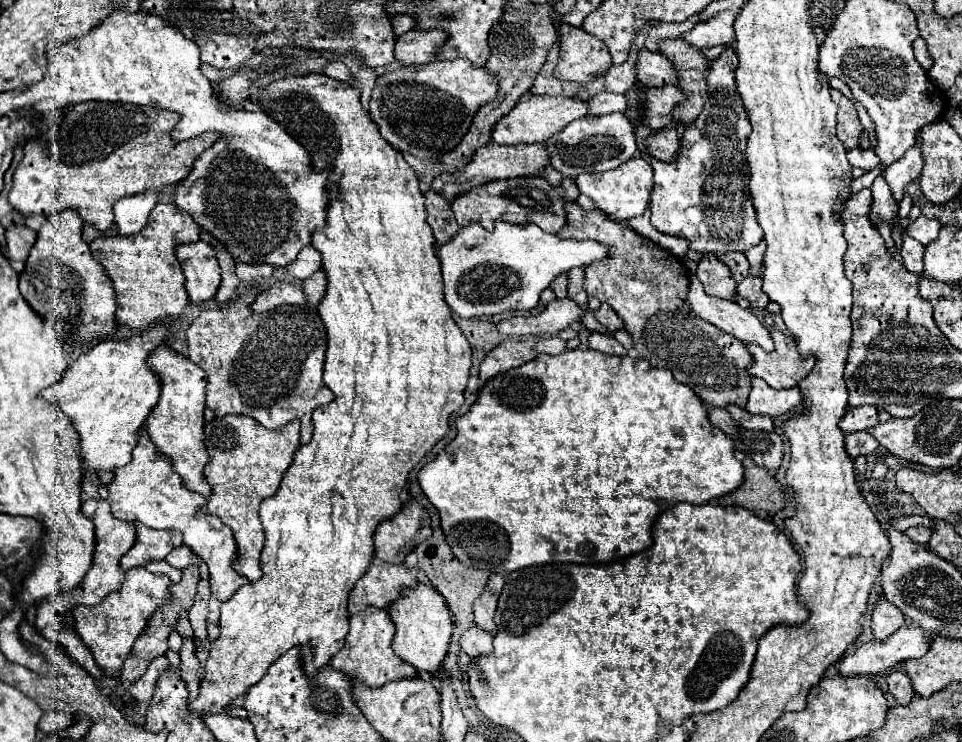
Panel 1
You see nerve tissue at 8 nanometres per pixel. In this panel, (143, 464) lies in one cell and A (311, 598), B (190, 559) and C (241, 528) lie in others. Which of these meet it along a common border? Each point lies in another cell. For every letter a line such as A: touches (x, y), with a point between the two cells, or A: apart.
A: touches (228, 599)
B: touches (199, 557)
C: touches (233, 537)

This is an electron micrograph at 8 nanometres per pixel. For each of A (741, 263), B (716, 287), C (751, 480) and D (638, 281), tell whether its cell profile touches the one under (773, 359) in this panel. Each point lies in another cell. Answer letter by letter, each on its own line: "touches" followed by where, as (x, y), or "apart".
A: apart
B: apart
C: apart
D: touches (750, 360)

